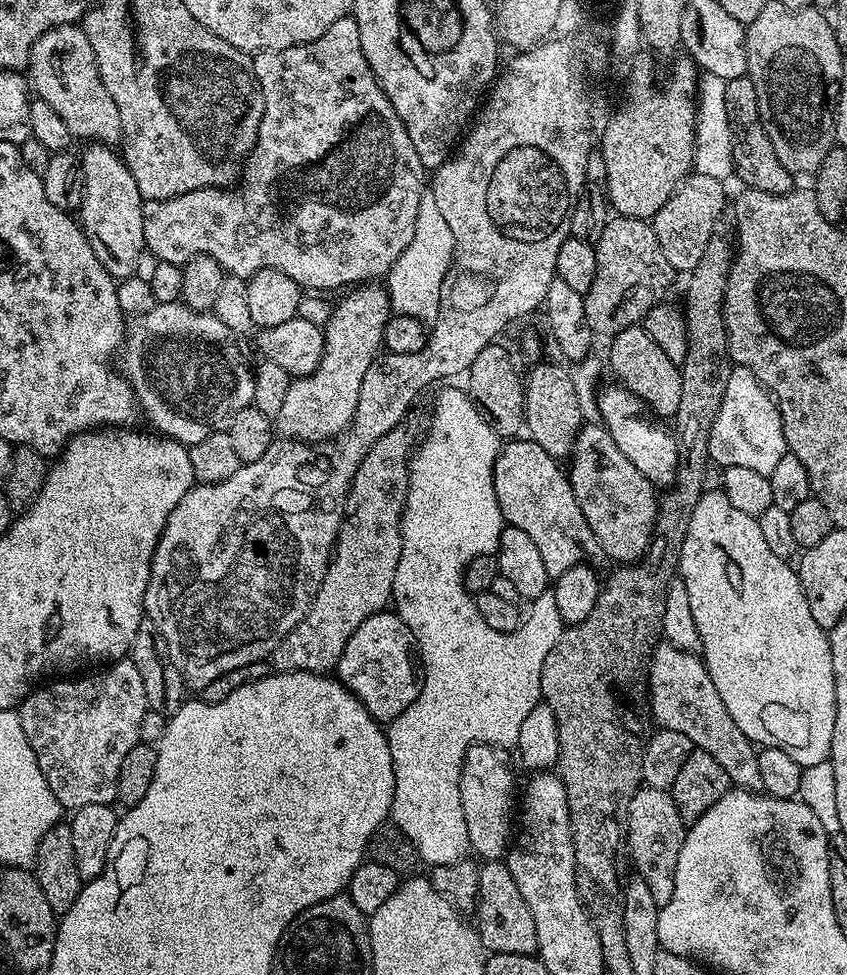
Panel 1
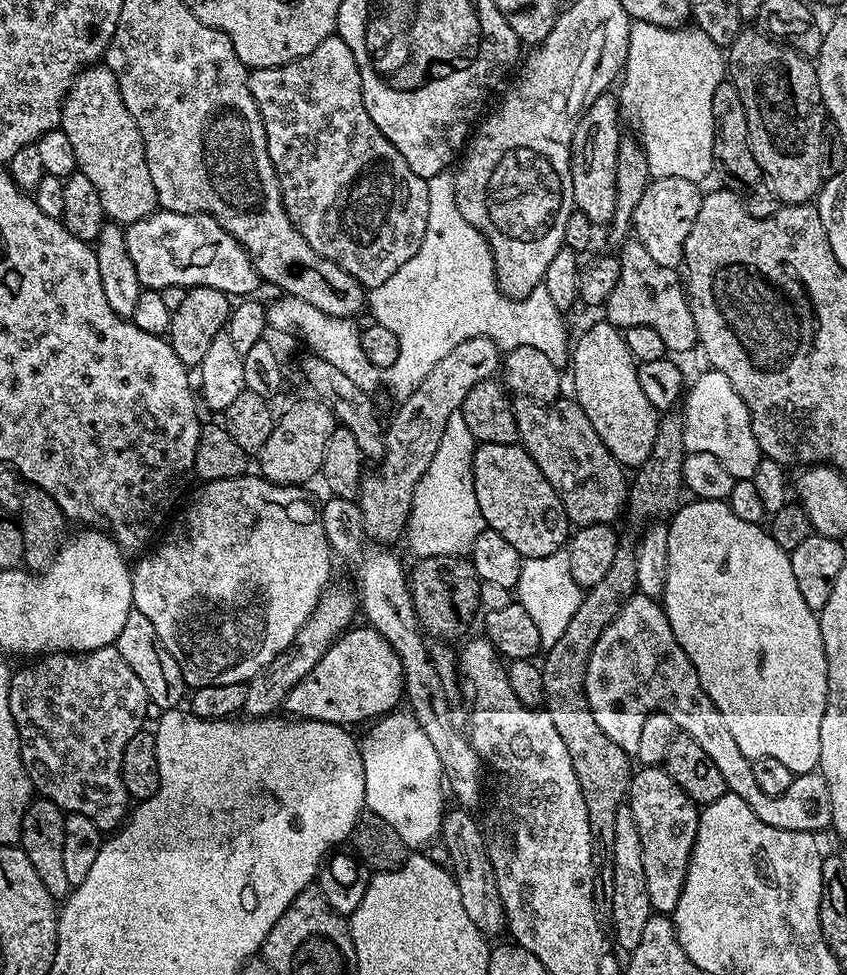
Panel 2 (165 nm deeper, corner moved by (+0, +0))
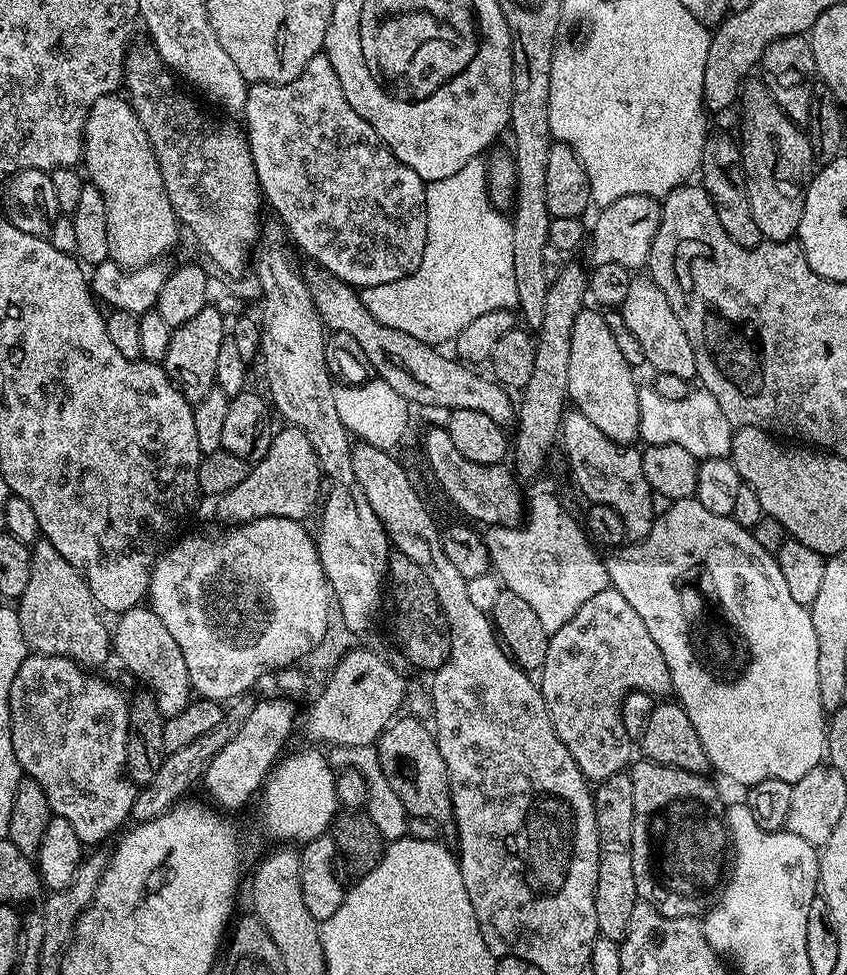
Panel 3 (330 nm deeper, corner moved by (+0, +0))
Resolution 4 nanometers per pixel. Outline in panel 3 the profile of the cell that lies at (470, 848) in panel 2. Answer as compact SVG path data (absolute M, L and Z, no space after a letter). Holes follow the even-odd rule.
M399 717L381 732L376 742L380 768L411 817L430 819L439 827L449 827L453 820L449 768L443 761L433 731L429 727L427 729L421 719L409 717Z

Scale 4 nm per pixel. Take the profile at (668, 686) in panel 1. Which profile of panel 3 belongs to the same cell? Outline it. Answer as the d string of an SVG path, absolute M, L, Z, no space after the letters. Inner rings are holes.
M611 586L594 594L594 598L584 603L582 610L562 626L562 630L549 635L546 662L538 670L538 683L558 738L566 750L570 750L574 762L589 782L599 782L610 778L610 774L625 771L633 759L634 740L626 734L626 726L622 726L622 702L626 694L647 692L653 698L664 698L672 692L670 666L666 666L662 650L658 650L658 644L650 638L646 622L638 618L634 606Z

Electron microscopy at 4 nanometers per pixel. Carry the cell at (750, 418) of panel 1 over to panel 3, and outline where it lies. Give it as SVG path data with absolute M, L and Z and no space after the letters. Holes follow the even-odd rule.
M641 387L638 394L638 422L640 440L645 445L677 444L690 450L697 461L731 457L734 426L728 421L726 414L722 414L722 406L718 406L714 394L709 392L692 390L686 398L670 402L670 398L662 398L655 387Z

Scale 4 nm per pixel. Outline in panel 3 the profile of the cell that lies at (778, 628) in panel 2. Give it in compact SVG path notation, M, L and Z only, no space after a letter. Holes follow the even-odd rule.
M694 498L671 501L668 509L657 515L650 534L646 534L639 542L629 543L613 552L616 553L606 560L608 583L618 590L618 594L622 594L622 598L626 598L626 602L630 602L630 606L634 606L638 618L646 622L650 638L654 638L658 650L662 650L662 658L666 658L666 666L670 666L672 692L686 710L694 730L698 730L698 738L702 738L702 750L706 750L709 765L743 786L757 784L766 778L795 782L807 771L820 766L826 756L826 713L819 697L817 635L814 634L809 609L790 598L790 589L782 579L782 570L778 570L775 555L762 550L762 546L754 542L751 531L743 528L737 520L731 516L710 514L710 510L706 510L706 506Z

